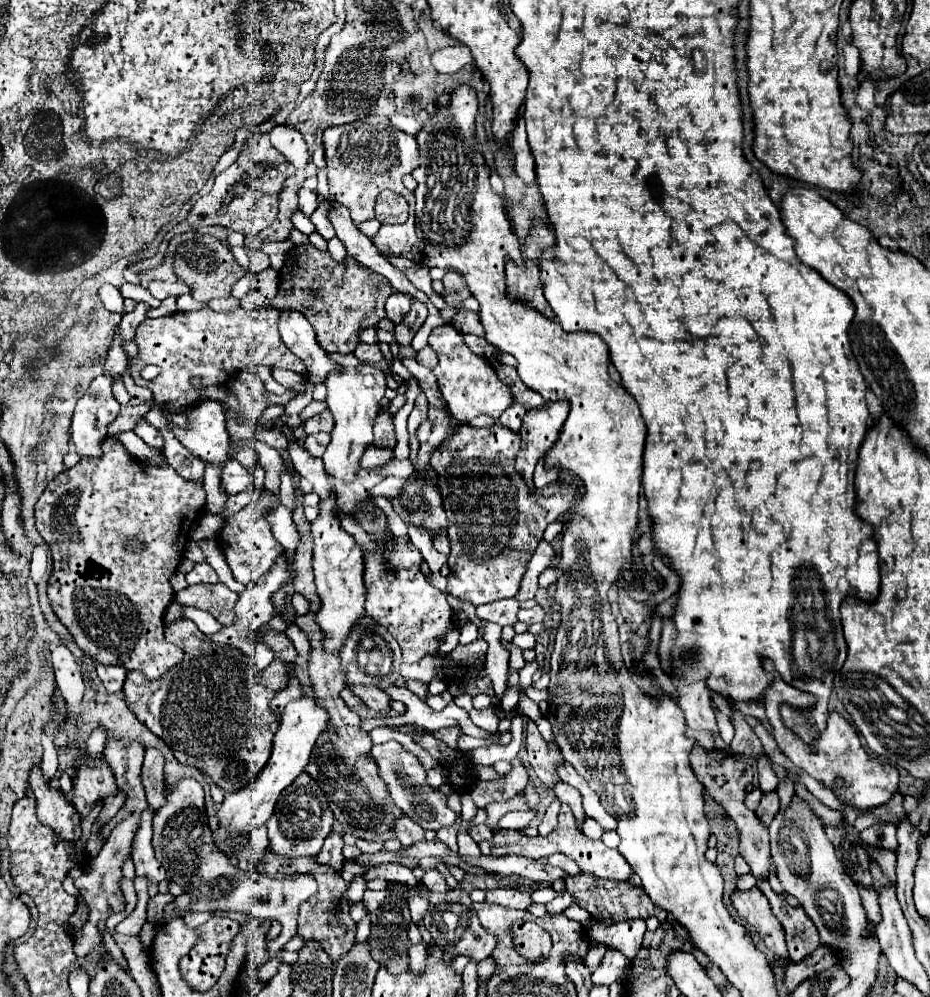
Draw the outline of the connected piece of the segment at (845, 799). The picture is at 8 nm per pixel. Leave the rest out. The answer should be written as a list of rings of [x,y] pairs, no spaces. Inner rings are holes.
[[[775,679],[773,687],[769,687],[767,697],[765,697],[767,719],[773,725],[775,741],[779,745],[781,753],[785,753],[807,775],[811,775],[813,779],[817,779],[819,783],[829,787],[841,803],[847,803],[849,807],[853,807],[859,813],[869,813],[869,811],[885,805],[897,793],[897,789],[899,789],[897,767],[887,763],[887,761],[881,761],[877,757],[871,757],[863,749],[855,729],[843,719],[843,715],[839,715],[839,713],[829,715],[827,729],[821,733],[821,739],[817,739],[819,753],[813,755],[809,751],[809,747],[805,747],[805,743],[801,743],[801,739],[797,739],[797,735],[791,735],[791,731],[783,725],[783,719],[781,719],[781,713],[779,713],[781,703],[789,703],[791,707],[813,707],[813,695],[805,695],[803,691],[797,691],[795,687],[789,687],[785,681]],[[837,777],[843,777],[843,787],[839,787],[839,789],[835,787]]]

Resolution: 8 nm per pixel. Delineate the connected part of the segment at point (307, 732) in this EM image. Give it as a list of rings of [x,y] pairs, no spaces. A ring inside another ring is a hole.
[[[311,695],[293,699],[293,703],[289,703],[285,707],[283,719],[281,719],[279,729],[273,739],[273,751],[271,751],[269,763],[265,765],[265,771],[261,771],[261,775],[251,785],[243,787],[241,791],[225,793],[225,801],[221,805],[217,805],[219,829],[217,829],[217,835],[213,835],[213,841],[219,851],[223,851],[229,857],[235,857],[237,851],[243,849],[241,839],[243,837],[249,839],[257,827],[263,827],[269,821],[281,791],[287,789],[307,767],[313,745],[315,745],[317,737],[325,731],[327,723],[329,723],[329,719],[325,715],[325,709],[317,707],[317,699]]]

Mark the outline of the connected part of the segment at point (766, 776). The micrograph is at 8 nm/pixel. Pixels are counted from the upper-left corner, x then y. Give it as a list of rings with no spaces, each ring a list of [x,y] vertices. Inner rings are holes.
[[[761,757],[757,761],[757,773],[759,773],[759,789],[763,795],[773,793],[779,785],[779,779],[775,777],[775,773],[769,767],[769,757]]]

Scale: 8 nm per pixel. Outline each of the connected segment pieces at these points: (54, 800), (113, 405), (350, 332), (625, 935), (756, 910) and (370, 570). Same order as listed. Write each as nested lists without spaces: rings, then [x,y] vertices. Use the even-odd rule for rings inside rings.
[[[35,767],[31,771],[29,779],[31,791],[37,801],[37,819],[45,827],[51,827],[55,835],[63,841],[77,841],[81,837],[81,825],[79,815],[75,807],[65,799],[63,793],[57,789],[51,789],[41,775],[41,769]]]
[[[103,373],[93,379],[85,397],[81,397],[77,401],[77,407],[73,413],[73,423],[71,423],[71,445],[73,445],[75,453],[81,457],[101,457],[103,455],[101,445],[107,439],[107,425],[119,413],[119,403],[113,397],[111,385],[113,385],[113,379],[109,379],[109,375]]]
[[[305,243],[305,245],[293,247],[285,255],[285,265],[279,271],[279,291],[277,291],[275,299],[271,301],[271,305],[279,311],[291,309],[291,311],[303,313],[315,329],[317,343],[327,353],[353,353],[359,343],[359,331],[363,331],[371,325],[377,325],[385,317],[385,299],[391,293],[393,293],[393,289],[387,279],[383,279],[381,275],[377,275],[373,271],[361,271],[361,265],[355,259],[347,257],[345,263],[337,263],[329,253],[321,253],[311,243]]]
[[[631,919],[631,921],[617,923],[617,925],[595,923],[586,929],[589,939],[607,943],[609,947],[621,951],[627,959],[633,959],[637,955],[637,951],[641,949],[645,932],[646,922],[644,919],[635,919],[635,921]]]
[[[755,887],[751,891],[735,891],[731,903],[741,921],[751,925],[759,937],[763,939],[765,947],[771,949],[777,957],[787,959],[787,945],[785,945],[785,931],[779,919],[771,913],[769,901],[765,895]]]
[[[393,537],[393,541],[393,551],[383,549],[383,553],[365,553],[365,611],[369,613],[369,617],[379,619],[379,623],[383,623],[397,639],[405,663],[417,663],[423,657],[443,655],[439,651],[437,637],[445,635],[445,631],[453,625],[453,609],[449,607],[445,593],[431,587],[421,573],[421,551],[415,549],[407,537]],[[387,569],[393,569],[395,573],[389,573]]]

